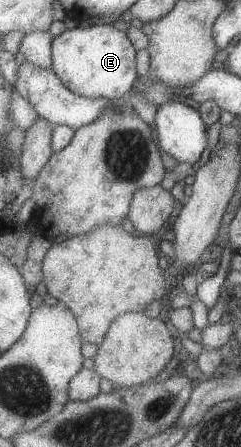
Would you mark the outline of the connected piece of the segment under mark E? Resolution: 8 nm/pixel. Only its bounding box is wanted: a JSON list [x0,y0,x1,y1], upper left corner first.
[51,24,138,101]

